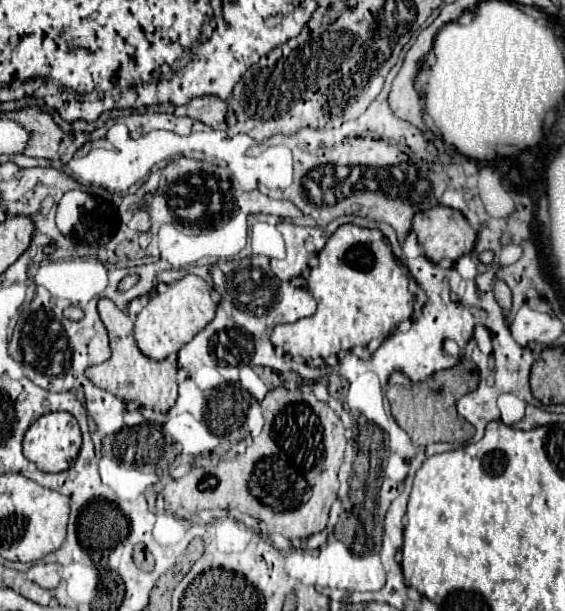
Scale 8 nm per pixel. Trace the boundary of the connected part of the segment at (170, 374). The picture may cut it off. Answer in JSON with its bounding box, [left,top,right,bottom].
[86,297,178,411]

